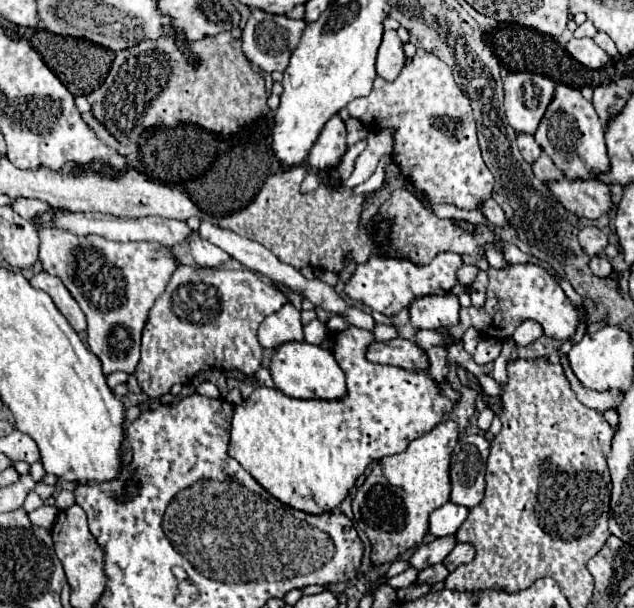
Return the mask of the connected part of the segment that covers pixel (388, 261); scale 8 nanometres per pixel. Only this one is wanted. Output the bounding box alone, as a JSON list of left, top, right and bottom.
[345,253,463,315]

